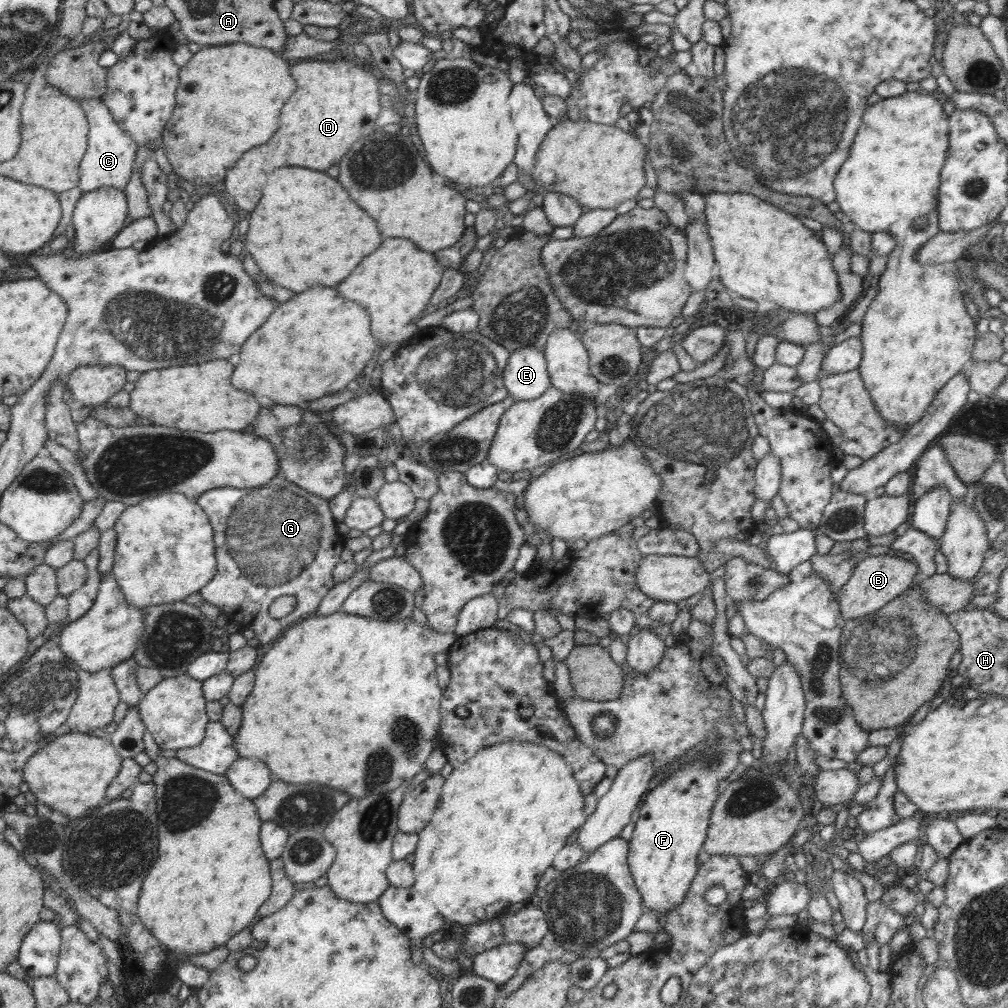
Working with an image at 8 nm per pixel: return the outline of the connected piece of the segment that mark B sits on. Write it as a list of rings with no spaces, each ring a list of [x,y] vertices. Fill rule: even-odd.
[[[892,552],[867,556],[854,566],[850,580],[847,580],[846,584],[842,586],[837,597],[839,612],[846,623],[864,619],[870,613],[877,612],[886,603],[906,592],[918,578],[920,578],[918,563],[908,556]]]

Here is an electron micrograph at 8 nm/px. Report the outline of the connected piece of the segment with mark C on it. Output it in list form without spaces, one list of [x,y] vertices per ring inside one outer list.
[[[74,98],[80,102],[88,119],[88,149],[80,164],[80,182],[78,187],[83,193],[96,191],[102,187],[118,188],[124,192],[135,166],[138,147],[130,134],[121,128],[110,109],[101,99]]]

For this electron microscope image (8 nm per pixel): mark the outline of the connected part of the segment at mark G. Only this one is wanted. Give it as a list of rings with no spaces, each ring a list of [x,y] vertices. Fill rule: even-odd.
[[[276,476],[272,480],[268,480],[266,484],[262,484],[260,487],[255,488],[213,488],[209,491],[203,492],[200,496],[197,496],[195,501],[200,505],[200,508],[208,514],[208,518],[212,520],[212,528],[214,528],[214,545],[216,545],[216,560],[218,560],[218,574],[214,580],[210,580],[210,584],[206,584],[198,594],[202,596],[203,600],[208,604],[214,604],[220,611],[226,615],[229,623],[237,624],[240,630],[252,630],[260,641],[260,645],[265,645],[274,642],[284,634],[284,628],[287,630],[293,627],[296,623],[302,620],[308,619],[308,610],[310,613],[316,613],[319,608],[322,597],[335,585],[332,578],[332,572],[334,567],[341,561],[340,554],[344,546],[345,535],[338,533],[336,529],[337,521],[334,519],[332,512],[330,511],[329,499],[316,496],[307,489],[299,487],[297,484],[286,480],[282,476]],[[279,596],[295,596],[297,603],[293,612],[290,612],[288,616],[276,620],[269,614],[270,604],[276,600]]]

